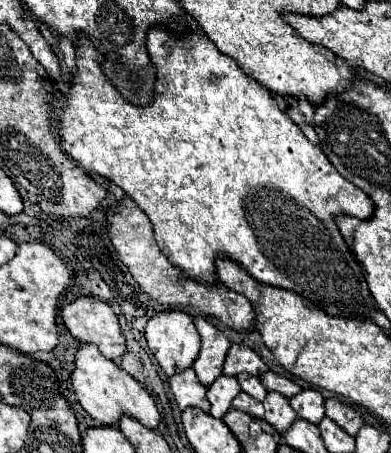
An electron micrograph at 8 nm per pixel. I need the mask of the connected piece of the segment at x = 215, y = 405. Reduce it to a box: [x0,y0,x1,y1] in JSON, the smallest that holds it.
[208,375,240,417]

